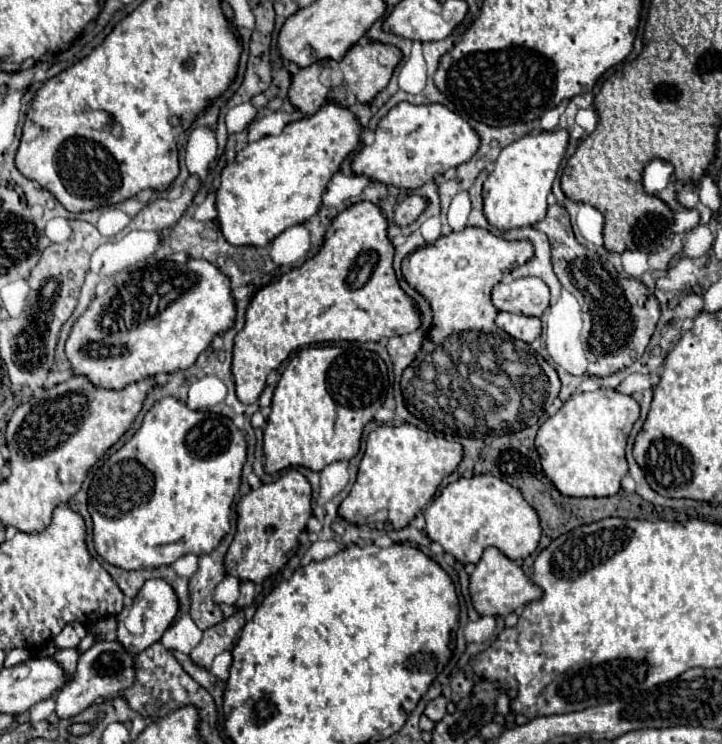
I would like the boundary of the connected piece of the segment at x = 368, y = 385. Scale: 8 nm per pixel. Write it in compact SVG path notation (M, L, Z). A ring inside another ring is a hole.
M359 346L303 348L283 372L271 404L263 452L265 472L305 466L321 472L335 460L359 454L363 428L383 406L389 388L387 364L377 352Z

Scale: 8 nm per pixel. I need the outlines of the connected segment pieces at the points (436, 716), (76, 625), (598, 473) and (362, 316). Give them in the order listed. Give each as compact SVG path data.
M437 696L435 700L431 700L431 702L427 704L425 714L427 714L431 720L439 722L439 720L443 720L443 718L447 716L447 704L449 704L449 700L447 700L445 696Z
M71 622L53 638L53 644L57 648L77 648L85 636L87 636L85 626L81 622Z
M595 390L573 394L563 408L551 416L537 432L535 448L541 456L541 466L555 488L565 496L615 496L621 490L621 480L627 476L625 446L633 424L639 420L639 404L617 390Z
M357 202L343 212L339 212L327 228L325 242L317 256L309 258L303 266L293 268L289 274L283 274L277 282L261 288L249 308L245 328L235 336L233 348L233 378L237 386L237 398L243 404L257 402L259 394L265 388L267 376L271 370L277 370L287 356L309 344L321 342L369 342L391 336L401 336L415 332L421 326L421 318L417 312L417 302L407 296L395 276L393 270L393 244L387 236L387 220L381 214L379 206L373 202Z

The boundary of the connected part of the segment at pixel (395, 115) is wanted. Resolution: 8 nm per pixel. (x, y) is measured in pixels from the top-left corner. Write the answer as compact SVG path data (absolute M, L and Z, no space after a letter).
M401 102L389 110L375 130L375 140L353 160L353 172L395 188L421 188L425 182L467 162L479 148L477 130L443 104L415 106Z

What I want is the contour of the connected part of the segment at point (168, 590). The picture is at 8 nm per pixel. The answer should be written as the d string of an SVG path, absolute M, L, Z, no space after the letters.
M147 580L137 598L143 598L149 602L149 610L145 612L145 634L139 634L139 636L131 634L123 624L123 612L117 614L117 620L119 620L117 640L129 652L135 652L135 654L149 648L149 644L159 642L179 612L177 592L165 580Z

